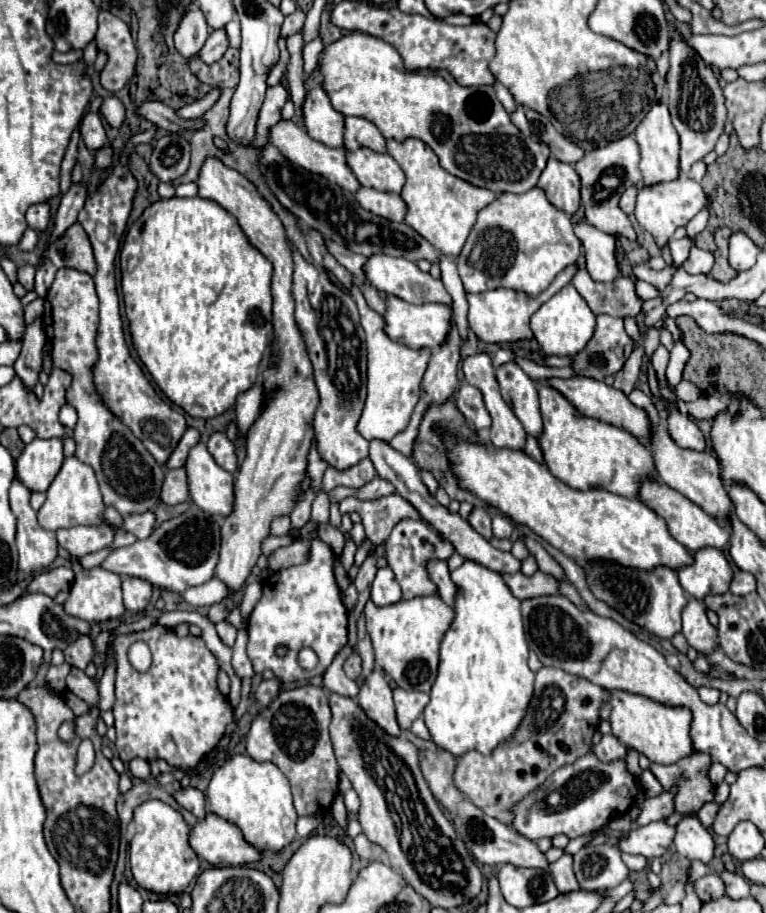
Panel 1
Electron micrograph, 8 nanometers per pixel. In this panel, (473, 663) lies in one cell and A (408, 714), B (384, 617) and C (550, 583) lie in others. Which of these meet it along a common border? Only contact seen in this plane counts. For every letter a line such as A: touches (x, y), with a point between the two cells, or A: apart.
A: touches (426, 704)
B: touches (439, 649)
C: touches (509, 588)

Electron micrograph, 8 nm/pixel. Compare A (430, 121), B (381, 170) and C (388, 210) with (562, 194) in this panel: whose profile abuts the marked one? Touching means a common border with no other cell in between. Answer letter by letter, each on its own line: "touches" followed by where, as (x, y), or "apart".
A: touches (542, 170)
B: apart
C: apart

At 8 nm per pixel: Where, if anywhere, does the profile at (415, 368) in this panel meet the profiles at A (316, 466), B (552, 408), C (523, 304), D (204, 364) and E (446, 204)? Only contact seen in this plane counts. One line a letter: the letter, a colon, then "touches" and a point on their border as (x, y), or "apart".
A: apart
B: apart
C: apart
D: apart
E: apart

